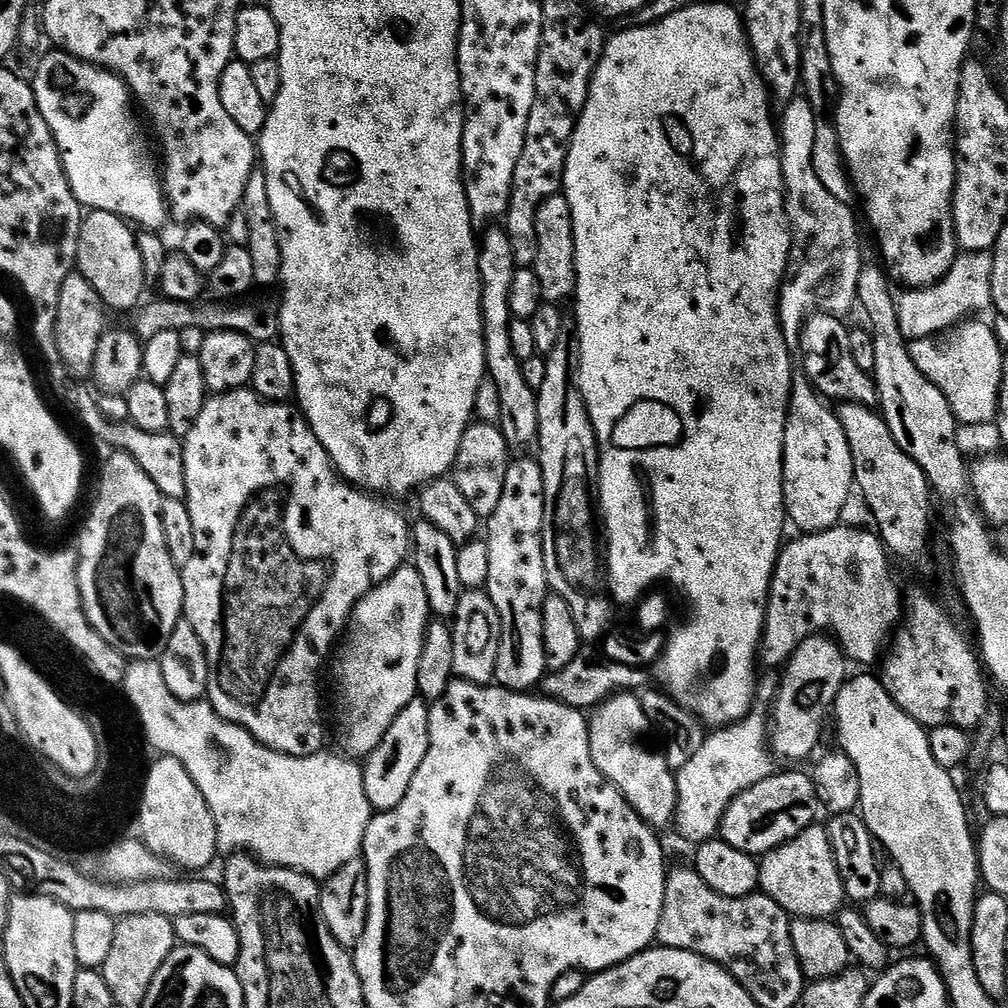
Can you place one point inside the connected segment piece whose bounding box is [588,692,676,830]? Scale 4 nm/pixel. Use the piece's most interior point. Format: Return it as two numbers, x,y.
646,780

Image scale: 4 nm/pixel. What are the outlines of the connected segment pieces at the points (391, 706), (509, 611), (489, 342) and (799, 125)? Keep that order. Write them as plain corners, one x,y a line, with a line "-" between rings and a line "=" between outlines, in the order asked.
405,566
390,574
383,582
375,584
354,606
342,643
334,656
340,716
344,719
344,736
348,739
349,748
347,751
353,757
366,758
373,752
378,742
382,742
386,730
390,730
394,718
398,718
408,703
417,699
418,658
422,658
424,631
428,629
429,623
426,586
422,586
422,574
418,574
415,566
=
524,456
521,460
513,459
509,463
506,470
506,486
502,486
502,498
498,502
498,510
494,510
494,514
487,517
486,520
486,539
488,549
490,550
490,574
486,591
488,597
494,602
494,606
498,610
498,618
500,619
500,645
498,646
498,662
496,663
495,683
502,688
511,688
513,692
526,692
536,687
543,681
546,673
549,671
546,666
546,654
544,653
544,643
542,642
542,606
544,599
550,595
548,587
548,579
546,578
546,562
544,561
544,479
542,478
542,466
539,459
=
492,226
488,233
483,233
479,241
480,257
478,258
478,268
482,278
482,322
484,323
484,353
488,363
486,372
498,386
498,395
502,401
502,414
498,421
500,429
504,432
504,437
508,443
509,449
524,448
527,444
535,445
540,434
540,423
538,422
538,395
537,389
530,386
530,382
524,373
523,363
514,354
514,346
510,346
510,326
514,319
510,310
510,285
514,283
514,274
518,267
514,258
514,246
510,246
510,238
503,227
=
798,94
789,104
783,105
781,112
784,113
778,116
780,161
786,212
790,217
794,243
778,293
778,323
789,349
796,350
800,346
800,332
805,320
817,312
844,318
852,307
857,307
862,243
856,216
848,209
849,205
830,194
830,190
822,186
818,174
814,174
814,130
818,130
814,106
810,106
805,96

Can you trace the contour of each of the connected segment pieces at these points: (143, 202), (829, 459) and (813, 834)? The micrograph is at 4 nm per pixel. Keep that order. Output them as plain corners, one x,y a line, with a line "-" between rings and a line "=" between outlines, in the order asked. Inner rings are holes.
52,50
37,66
36,77
31,77
30,83
38,110
42,118
46,118
60,148
64,173
78,202
88,210
123,216
133,225
141,224
140,228
144,230
160,230
164,223
169,223
170,209
164,194
162,172
157,157
156,160
152,157
148,140
136,121
134,97
124,79
101,68
99,64
79,60
63,50
=
807,378
792,381
792,398
788,401
788,421
784,435
784,511
787,519
800,527
801,533
827,532
841,523
840,515
848,504
848,495
854,492
854,458
846,430
842,430
839,415
830,409
829,401
821,396
=
823,823
811,824
806,830
802,830
802,834
798,834
790,842
778,846
773,852
764,853
759,865
759,891
774,898
774,902
778,902
778,906
782,906
782,910
786,910
789,917
826,920
835,917
845,907
846,897
842,878
838,874
838,862
834,862
834,850
830,846
828,829

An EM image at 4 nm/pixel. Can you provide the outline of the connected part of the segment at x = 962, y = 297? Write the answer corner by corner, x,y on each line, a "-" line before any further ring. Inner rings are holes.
964,252
957,255
954,266
938,284
903,291
898,298
897,312
899,329
905,340
911,342
933,337
980,313
980,310
988,310
992,305
990,274
994,274
991,252

